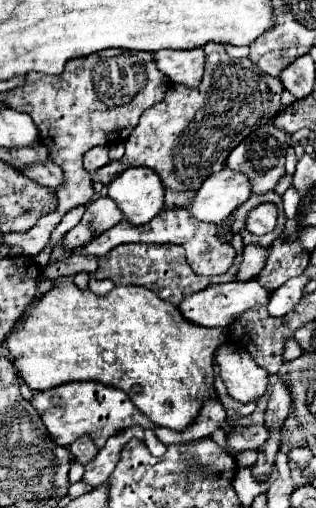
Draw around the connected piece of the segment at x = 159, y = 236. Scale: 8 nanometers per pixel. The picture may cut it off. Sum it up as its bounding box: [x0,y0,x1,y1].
[82,210,234,276]

